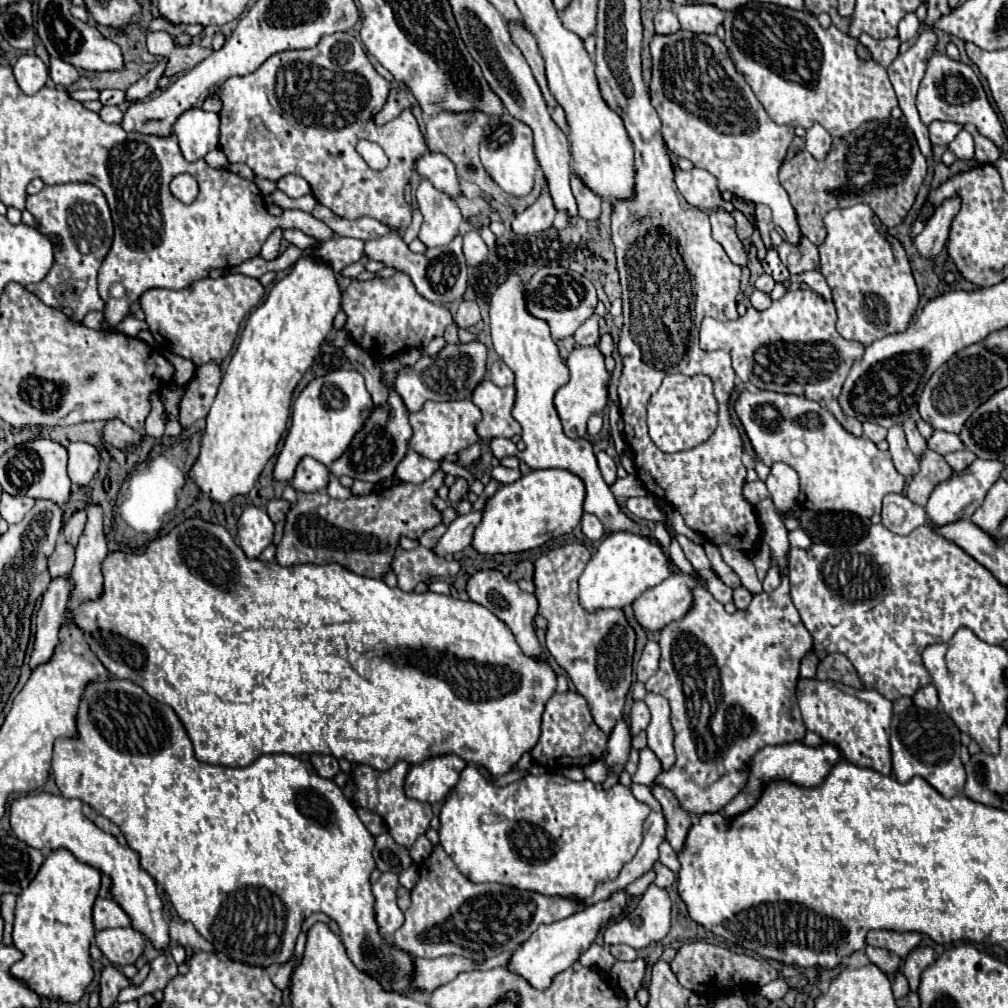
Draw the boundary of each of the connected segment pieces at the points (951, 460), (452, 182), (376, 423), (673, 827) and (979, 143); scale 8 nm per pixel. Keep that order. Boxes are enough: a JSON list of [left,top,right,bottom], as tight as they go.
[[945,450,977,472],[415,152,461,198],[327,380,411,484],[653,786,691,852],[975,136,1001,164]]

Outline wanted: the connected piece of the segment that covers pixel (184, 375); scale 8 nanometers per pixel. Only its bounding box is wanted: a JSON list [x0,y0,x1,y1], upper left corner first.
[161,350,195,386]

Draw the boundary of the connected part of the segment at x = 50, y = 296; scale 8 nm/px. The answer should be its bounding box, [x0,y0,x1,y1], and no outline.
[27,182,113,322]

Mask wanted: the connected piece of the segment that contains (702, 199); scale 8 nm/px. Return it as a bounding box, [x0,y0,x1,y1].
[669,152,735,212]

